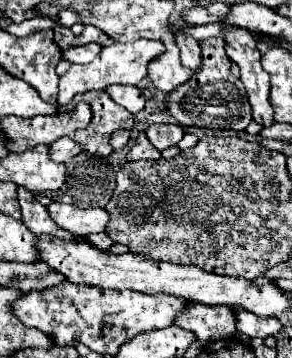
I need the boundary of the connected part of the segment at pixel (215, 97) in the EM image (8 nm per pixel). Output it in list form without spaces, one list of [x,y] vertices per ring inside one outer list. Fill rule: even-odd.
[[[209,38],[201,42],[203,50],[203,70],[195,74],[187,84],[181,84],[167,96],[169,112],[179,120],[181,126],[197,126],[197,128],[231,128],[231,130],[245,130],[251,116],[251,106],[247,100],[247,92],[239,78],[231,74],[231,60],[225,54],[225,40],[223,38]]]

